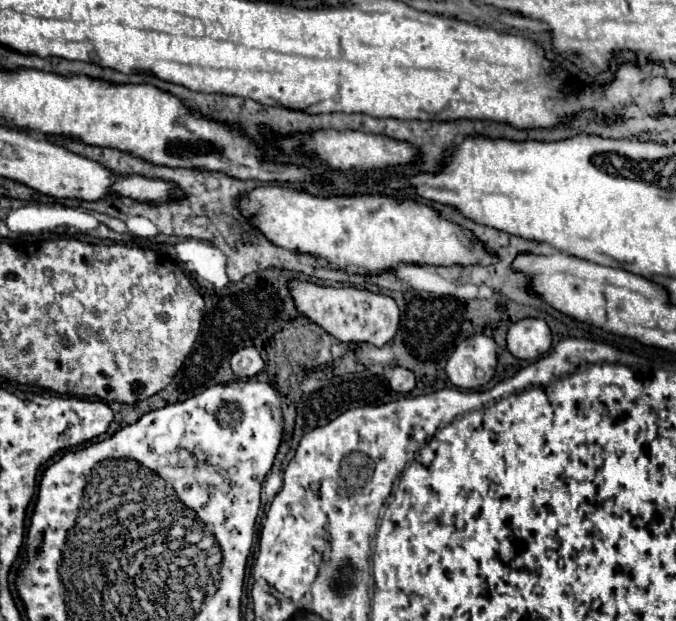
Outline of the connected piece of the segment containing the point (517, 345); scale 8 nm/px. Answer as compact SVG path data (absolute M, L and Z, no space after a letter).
M526 318L510 326L506 342L512 356L520 360L536 360L550 350L552 334L544 320Z

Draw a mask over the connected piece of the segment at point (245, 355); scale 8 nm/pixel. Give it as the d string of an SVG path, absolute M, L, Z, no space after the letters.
M240 348L230 358L230 366L238 378L252 378L264 370L264 360L256 348Z

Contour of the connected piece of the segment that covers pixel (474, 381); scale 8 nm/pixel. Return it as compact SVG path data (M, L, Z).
M478 334L460 342L446 364L450 382L462 390L488 384L496 370L496 344L492 338Z

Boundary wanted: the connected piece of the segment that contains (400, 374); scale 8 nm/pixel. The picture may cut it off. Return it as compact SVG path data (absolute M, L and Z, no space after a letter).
M400 366L390 370L390 380L388 382L390 382L390 388L394 392L400 392L400 394L406 394L416 386L414 374L410 370L406 370L406 368L400 368Z

